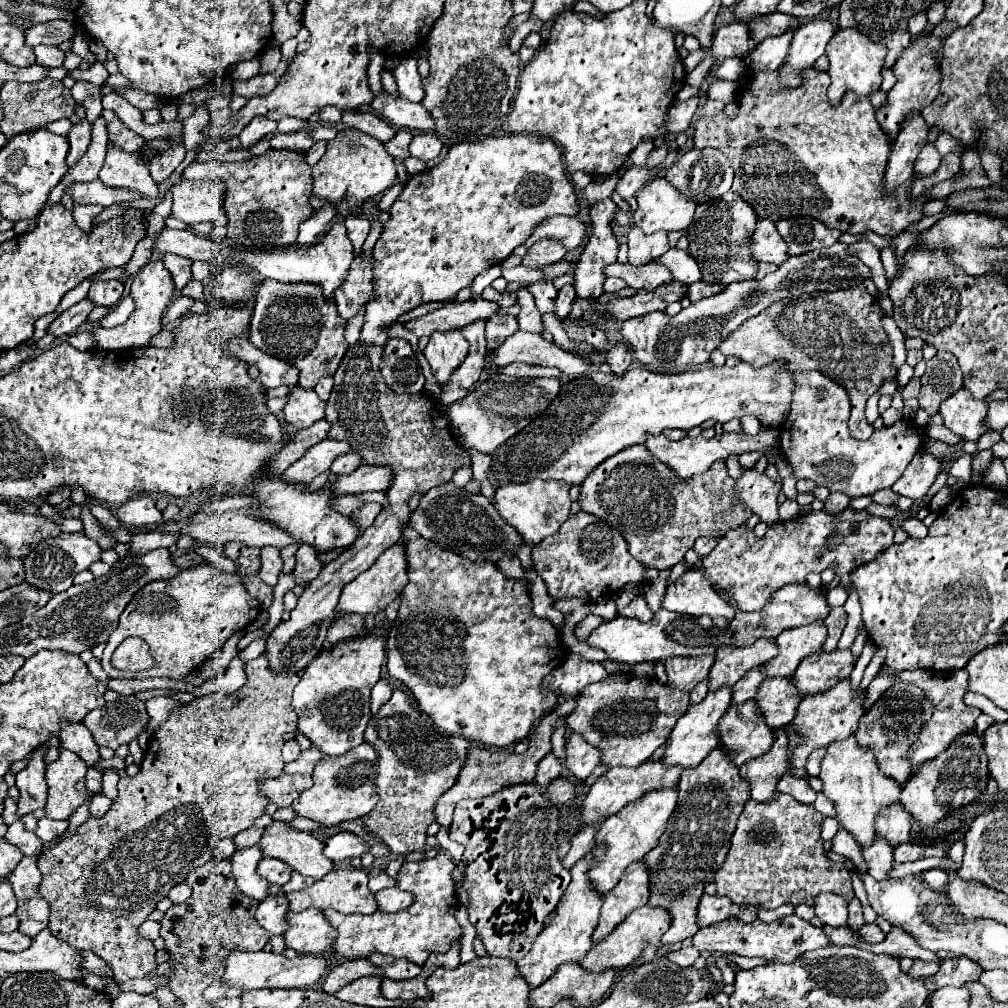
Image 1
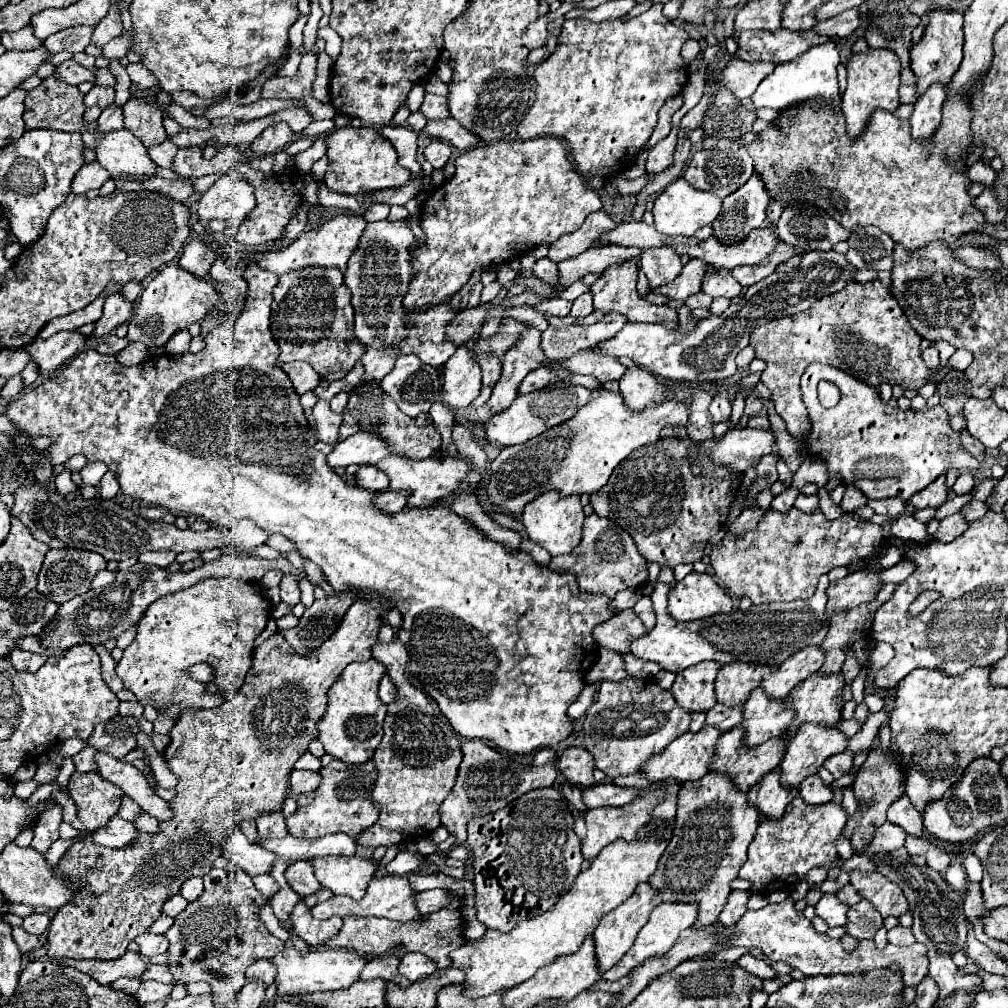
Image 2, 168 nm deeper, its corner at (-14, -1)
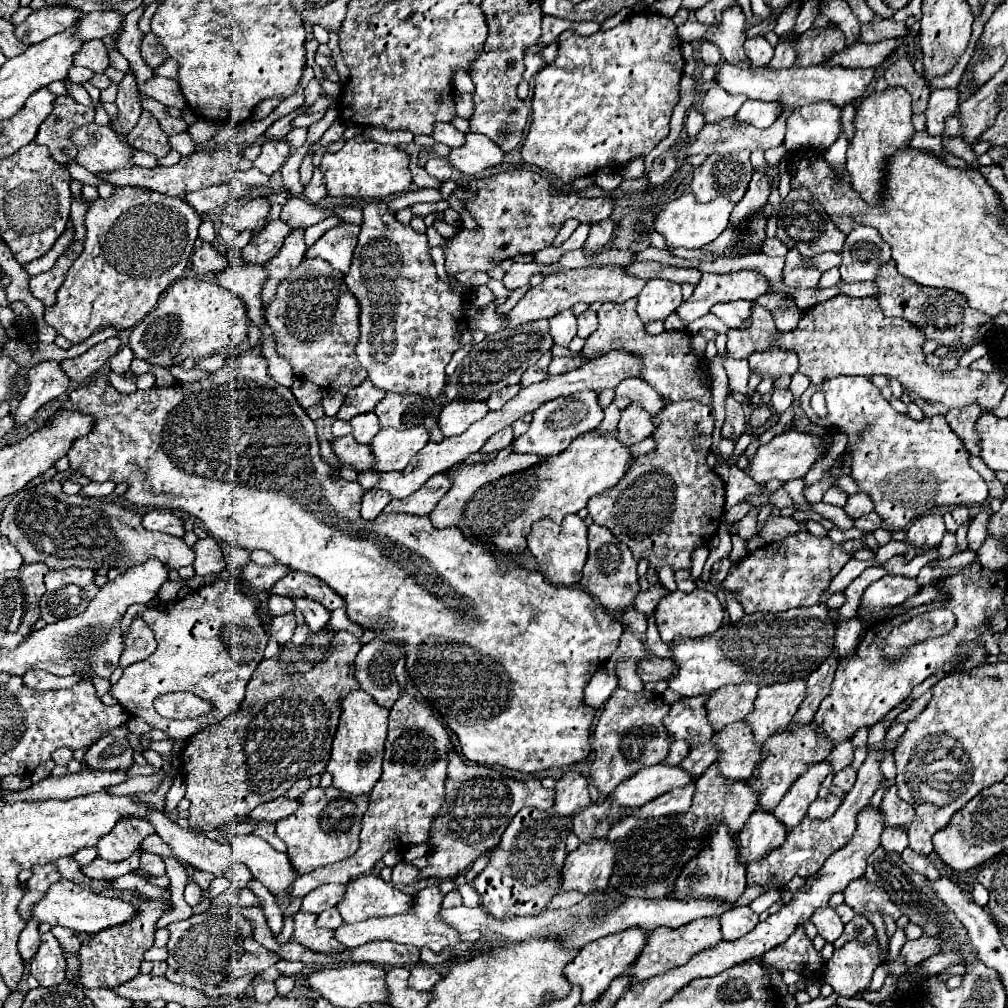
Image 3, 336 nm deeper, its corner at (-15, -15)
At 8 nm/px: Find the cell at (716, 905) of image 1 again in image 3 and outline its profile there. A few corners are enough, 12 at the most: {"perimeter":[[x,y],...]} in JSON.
{"perimeter":[[749,906],[721,916],[723,940],[751,932],[759,916]]}

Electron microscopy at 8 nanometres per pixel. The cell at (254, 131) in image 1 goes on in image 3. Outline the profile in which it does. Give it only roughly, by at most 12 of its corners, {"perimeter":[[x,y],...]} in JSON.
{"perimeter":[[283,140],[265,142],[253,164],[271,176],[291,156]]}

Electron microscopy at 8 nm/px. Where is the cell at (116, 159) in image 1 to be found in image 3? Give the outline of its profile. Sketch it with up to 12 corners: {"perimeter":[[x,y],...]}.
{"perimeter":[[109,126],[71,134],[77,164],[95,174],[133,166],[133,148]]}

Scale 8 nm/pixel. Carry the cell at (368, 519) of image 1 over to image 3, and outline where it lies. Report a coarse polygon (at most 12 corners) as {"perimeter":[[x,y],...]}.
{"perimeter":[[447,472],[435,474],[417,492],[385,508],[425,516],[445,496]]}

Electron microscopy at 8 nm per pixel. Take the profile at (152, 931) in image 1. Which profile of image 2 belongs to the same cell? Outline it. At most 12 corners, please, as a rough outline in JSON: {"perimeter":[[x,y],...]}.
{"perimeter":[[142,934],[136,938],[142,956],[164,954],[164,934]]}

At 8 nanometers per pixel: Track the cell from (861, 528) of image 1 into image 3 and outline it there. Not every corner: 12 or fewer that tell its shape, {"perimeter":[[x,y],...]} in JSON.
{"perimeter":[[807,524],[731,564],[753,612],[813,606],[857,552]]}

